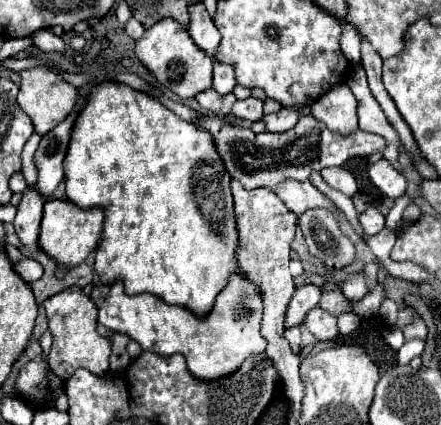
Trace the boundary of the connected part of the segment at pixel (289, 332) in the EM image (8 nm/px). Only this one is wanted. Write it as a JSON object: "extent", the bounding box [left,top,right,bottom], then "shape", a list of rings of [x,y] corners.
{"extent":[283,327,301,353],"shape":[[[289,327],[289,329],[285,329],[283,337],[289,341],[293,353],[299,353],[299,349],[301,349],[301,331],[299,331],[299,327]]]}

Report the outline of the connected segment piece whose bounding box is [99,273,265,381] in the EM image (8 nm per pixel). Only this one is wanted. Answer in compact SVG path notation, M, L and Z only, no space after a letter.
M235 273L227 281L227 287L217 295L213 309L205 317L197 317L189 309L169 305L151 293L127 295L123 281L115 281L105 299L105 307L113 307L111 313L115 315L107 315L109 309L99 309L99 323L111 331L129 335L147 351L155 351L159 355L185 355L187 369L197 379L207 381L237 371L251 353L265 351L265 339L259 333L263 315L261 297L263 293L255 287L255 283L251 283L245 275Z

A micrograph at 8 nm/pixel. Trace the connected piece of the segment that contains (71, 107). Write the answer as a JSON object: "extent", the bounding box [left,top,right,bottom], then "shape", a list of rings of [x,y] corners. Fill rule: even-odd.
{"extent":[17,67,77,135],"shape":[[[37,67],[37,69],[31,69],[31,71],[21,71],[19,77],[21,77],[21,85],[19,85],[17,103],[31,117],[35,133],[47,135],[47,131],[57,127],[63,119],[67,119],[67,115],[71,115],[71,111],[75,111],[77,89],[73,85],[65,83],[55,73]]]}

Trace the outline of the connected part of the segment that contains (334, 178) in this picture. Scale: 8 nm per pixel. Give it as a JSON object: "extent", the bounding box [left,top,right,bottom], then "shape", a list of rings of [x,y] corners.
{"extent":[321,167,357,197],"shape":[[[329,167],[327,171],[321,171],[321,177],[331,189],[335,189],[347,197],[353,197],[357,193],[357,183],[345,167]]]}

